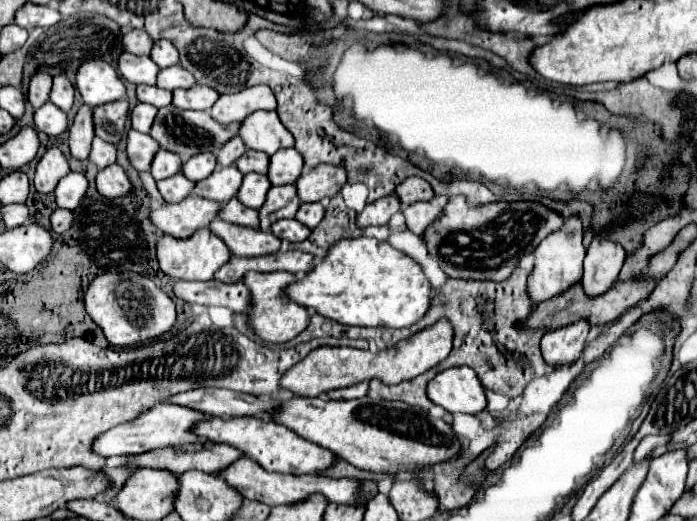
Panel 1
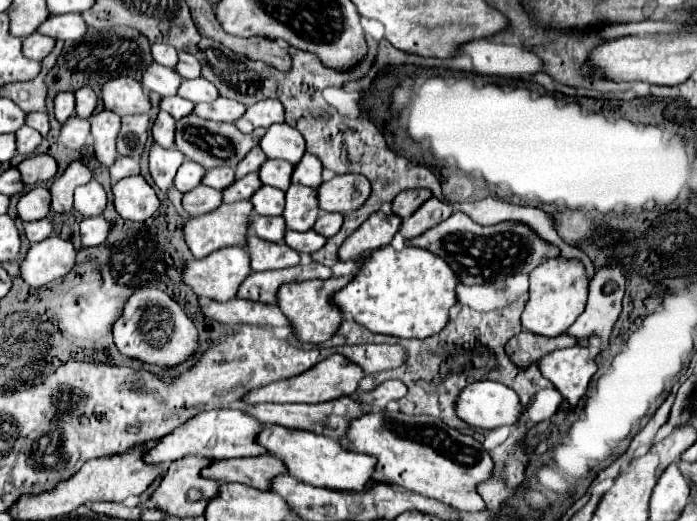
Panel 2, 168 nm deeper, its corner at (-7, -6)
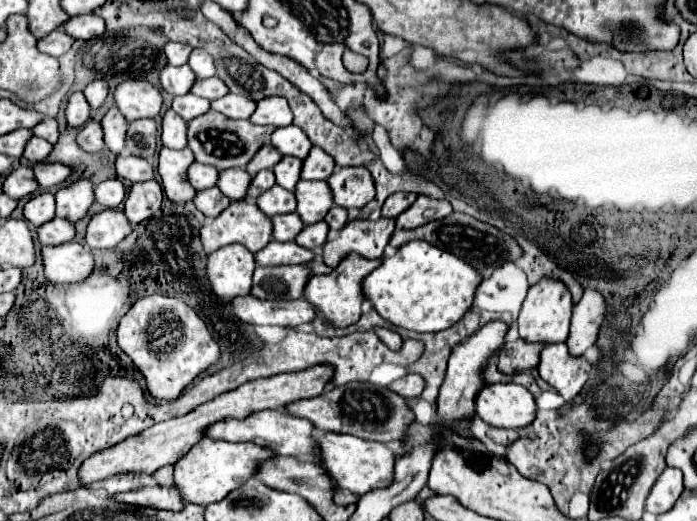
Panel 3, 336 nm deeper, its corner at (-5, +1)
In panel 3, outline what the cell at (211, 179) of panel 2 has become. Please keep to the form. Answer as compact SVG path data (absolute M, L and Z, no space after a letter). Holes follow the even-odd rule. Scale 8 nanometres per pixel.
M221 169L217 187L229 197L229 199L241 199L245 197L245 189L249 187L251 175L245 169Z

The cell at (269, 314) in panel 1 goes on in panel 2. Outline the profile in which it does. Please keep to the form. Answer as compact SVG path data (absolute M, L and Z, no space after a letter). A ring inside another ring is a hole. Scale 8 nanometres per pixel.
M341 276L341 278L327 278L327 280L307 280L307 282L291 282L279 288L279 308L283 310L283 314L293 322L295 330L297 330L297 338L303 342L313 342L313 344L321 344L331 340L341 322L343 322L343 314L339 308L335 308L331 296L335 296L335 292L339 292L339 288L347 286L351 276Z

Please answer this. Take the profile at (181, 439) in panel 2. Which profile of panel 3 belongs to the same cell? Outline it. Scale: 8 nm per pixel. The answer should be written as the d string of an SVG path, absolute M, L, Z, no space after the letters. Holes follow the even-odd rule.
M281 409L275 411L255 411L251 415L247 415L245 419L221 419L213 425L209 425L203 433L203 437L207 439L223 439L223 441L249 441L255 443L259 447L271 449L273 453L281 453L281 455L293 455L293 457L315 457L317 455L317 445L313 441L313 425L305 419L297 419L291 417L287 413L283 413Z

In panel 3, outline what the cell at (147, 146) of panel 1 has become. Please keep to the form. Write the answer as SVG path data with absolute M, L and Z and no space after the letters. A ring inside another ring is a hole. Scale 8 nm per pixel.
M163 147L159 151L159 175L163 181L163 191L173 203L185 203L193 199L195 189L185 181L187 167L193 163L193 153L189 147L175 151Z

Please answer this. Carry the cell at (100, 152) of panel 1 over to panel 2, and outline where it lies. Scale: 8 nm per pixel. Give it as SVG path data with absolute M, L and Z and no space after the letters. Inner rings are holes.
M119 156L115 160L115 164L109 168L109 172L111 172L111 180L113 182L119 182L119 180L123 180L127 176L135 176L135 174L141 172L139 160L131 158L131 156Z

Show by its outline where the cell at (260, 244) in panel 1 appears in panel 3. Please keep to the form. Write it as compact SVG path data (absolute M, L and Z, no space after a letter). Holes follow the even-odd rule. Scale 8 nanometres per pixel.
M269 241L257 255L255 263L261 267L267 265L289 265L289 263L309 263L313 259L313 253L305 247L299 247L295 241Z

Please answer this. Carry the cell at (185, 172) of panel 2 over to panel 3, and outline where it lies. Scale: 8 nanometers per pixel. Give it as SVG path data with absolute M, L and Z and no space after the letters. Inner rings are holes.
M193 161L187 169L187 179L195 189L207 189L217 183L217 169L213 169L213 165Z

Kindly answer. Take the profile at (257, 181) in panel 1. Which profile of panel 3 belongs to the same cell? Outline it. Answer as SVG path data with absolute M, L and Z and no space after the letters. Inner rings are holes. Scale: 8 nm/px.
M273 185L271 189L267 189L265 193L261 193L257 197L257 207L267 215L273 217L277 213L291 213L295 211L295 195L287 189L281 189L279 185Z

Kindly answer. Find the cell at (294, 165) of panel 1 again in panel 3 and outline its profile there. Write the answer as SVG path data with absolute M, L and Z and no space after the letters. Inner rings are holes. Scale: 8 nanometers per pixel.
M313 147L303 161L301 179L327 179L333 173L335 161L319 147Z

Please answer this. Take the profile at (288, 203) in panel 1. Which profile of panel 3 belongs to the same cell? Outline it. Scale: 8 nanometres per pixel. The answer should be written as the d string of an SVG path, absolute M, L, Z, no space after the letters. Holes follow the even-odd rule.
M299 181L295 187L295 197L297 197L295 213L301 217L305 225L321 221L333 205L327 181Z

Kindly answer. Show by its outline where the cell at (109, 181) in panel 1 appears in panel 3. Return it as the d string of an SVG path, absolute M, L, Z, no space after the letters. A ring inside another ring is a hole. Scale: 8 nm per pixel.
M155 179L133 183L125 199L125 215L129 223L135 225L151 217L161 207L161 201L163 201L163 191Z

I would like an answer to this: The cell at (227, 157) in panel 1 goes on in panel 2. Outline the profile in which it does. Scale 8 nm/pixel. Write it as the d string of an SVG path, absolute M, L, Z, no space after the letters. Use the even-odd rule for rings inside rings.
M259 146L253 148L253 150L239 162L239 166L237 166L237 178L243 178L243 176L247 176L247 174L251 174L251 172L259 172L259 168L265 164L265 160L267 160L265 152L263 152Z

